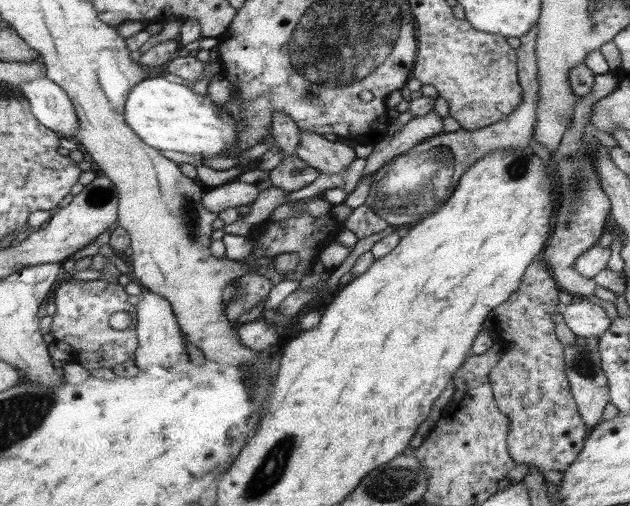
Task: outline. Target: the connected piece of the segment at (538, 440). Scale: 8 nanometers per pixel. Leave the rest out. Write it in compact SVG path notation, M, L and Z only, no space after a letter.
M538 259L534 261L522 275L518 289L498 307L492 309L494 313L494 327L498 331L500 345L504 347L504 353L500 361L490 369L488 373L488 383L492 387L494 401L498 405L498 411L508 419L508 437L506 437L506 447L516 463L532 463L536 465L542 473L546 483L560 487L564 481L564 475L568 467L576 461L584 447L584 439L588 437L590 429L586 429L576 401L570 393L570 383L566 379L566 365L564 365L564 345L556 339L554 331L554 321L552 313L556 309L562 309L560 303L556 301L558 295L558 285L550 273L550 269Z

